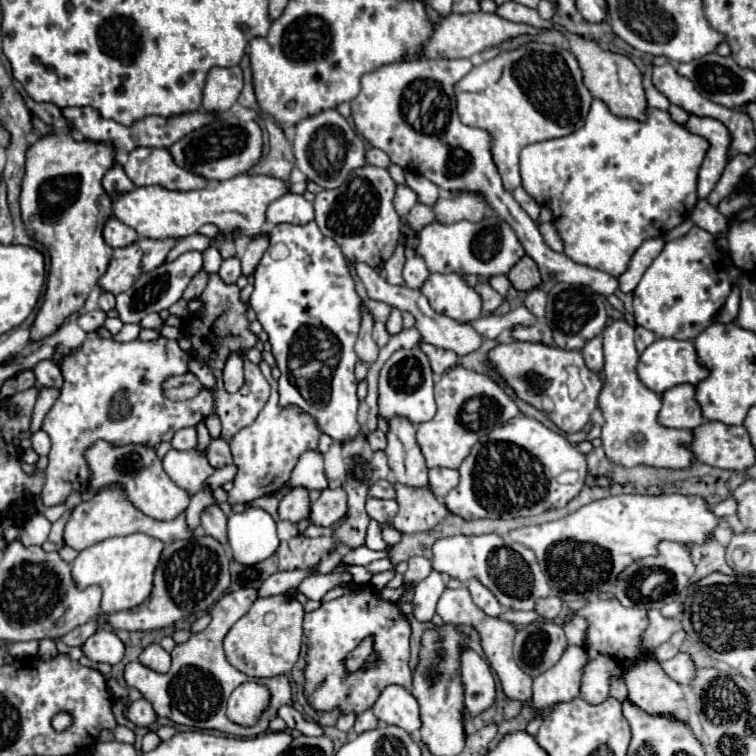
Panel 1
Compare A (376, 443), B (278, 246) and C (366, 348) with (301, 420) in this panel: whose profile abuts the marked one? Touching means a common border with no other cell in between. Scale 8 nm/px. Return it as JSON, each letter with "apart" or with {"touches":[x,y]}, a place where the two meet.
{"A":"apart","B":{"touches":[298,406]},"C":"apart"}

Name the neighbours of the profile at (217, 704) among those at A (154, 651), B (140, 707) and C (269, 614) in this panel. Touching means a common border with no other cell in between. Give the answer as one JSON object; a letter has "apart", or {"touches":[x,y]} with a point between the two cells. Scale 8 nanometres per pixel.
{"A":{"touches":[155,670]},"B":{"touches":[151,705]},"C":{"touches":[224,649]}}

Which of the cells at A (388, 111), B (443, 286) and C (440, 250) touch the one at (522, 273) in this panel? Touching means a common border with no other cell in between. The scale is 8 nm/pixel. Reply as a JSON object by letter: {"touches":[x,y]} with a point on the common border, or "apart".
{"A":{"touches":[537,267]},"B":"apart","C":{"touches":[514,264]}}

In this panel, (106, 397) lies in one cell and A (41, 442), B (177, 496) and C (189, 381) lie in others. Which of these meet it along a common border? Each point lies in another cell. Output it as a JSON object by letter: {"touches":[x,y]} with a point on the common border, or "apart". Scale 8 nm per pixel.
{"A":{"touches":[50,440]},"B":{"touches":[114,444]},"C":{"touches":[177,400]}}

